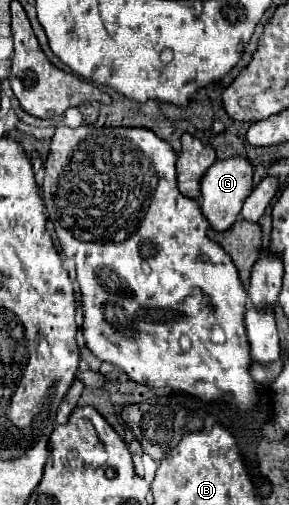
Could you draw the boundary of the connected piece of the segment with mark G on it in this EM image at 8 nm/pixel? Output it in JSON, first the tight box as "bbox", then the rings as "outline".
{"bbox":[200,158,254,232],"outline":[[[228,158],[222,162],[214,162],[214,166],[210,166],[210,170],[206,170],[206,174],[202,176],[200,210],[216,232],[228,230],[238,220],[242,204],[248,198],[248,194],[252,192],[252,174],[254,174],[254,168],[248,160]]]}

